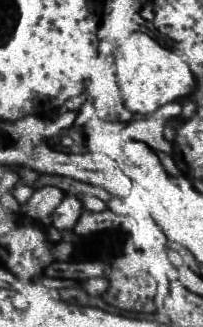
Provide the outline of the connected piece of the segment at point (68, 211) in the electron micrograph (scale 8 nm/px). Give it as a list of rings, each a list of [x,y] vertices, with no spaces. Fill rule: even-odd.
[[[67,195],[67,197],[57,205],[57,209],[53,211],[51,225],[53,225],[55,229],[59,229],[59,231],[71,231],[73,225],[75,225],[75,221],[77,221],[77,217],[79,217],[79,213],[81,213],[79,201],[77,201],[75,197]]]

